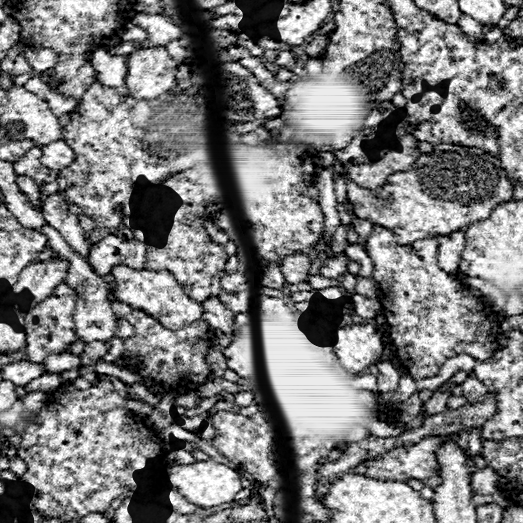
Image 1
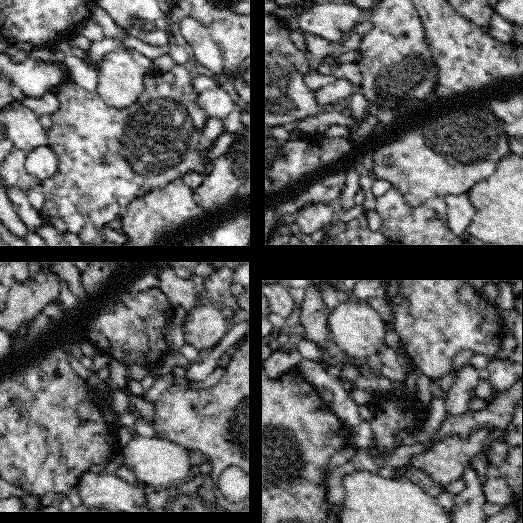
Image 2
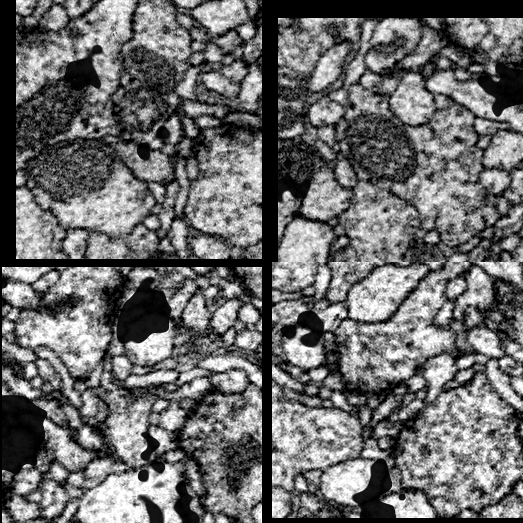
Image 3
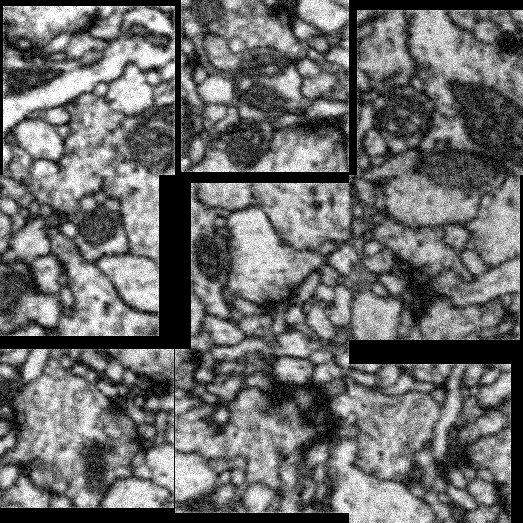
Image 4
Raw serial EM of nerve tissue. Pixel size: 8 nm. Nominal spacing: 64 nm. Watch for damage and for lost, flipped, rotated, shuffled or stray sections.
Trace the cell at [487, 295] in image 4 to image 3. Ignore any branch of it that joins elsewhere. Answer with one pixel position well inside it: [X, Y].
[19, 295]

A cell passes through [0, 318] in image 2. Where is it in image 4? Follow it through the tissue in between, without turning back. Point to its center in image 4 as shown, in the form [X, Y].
[32, 241]

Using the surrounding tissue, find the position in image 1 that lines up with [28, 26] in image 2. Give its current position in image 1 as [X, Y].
[57, 30]

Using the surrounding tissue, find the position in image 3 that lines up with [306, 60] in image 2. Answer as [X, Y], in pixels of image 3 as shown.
[245, 53]

